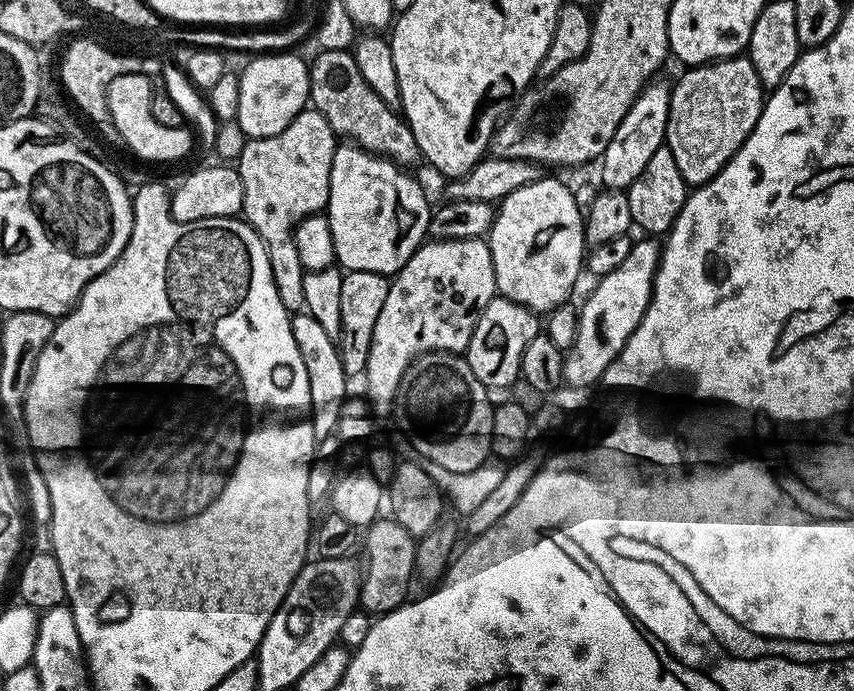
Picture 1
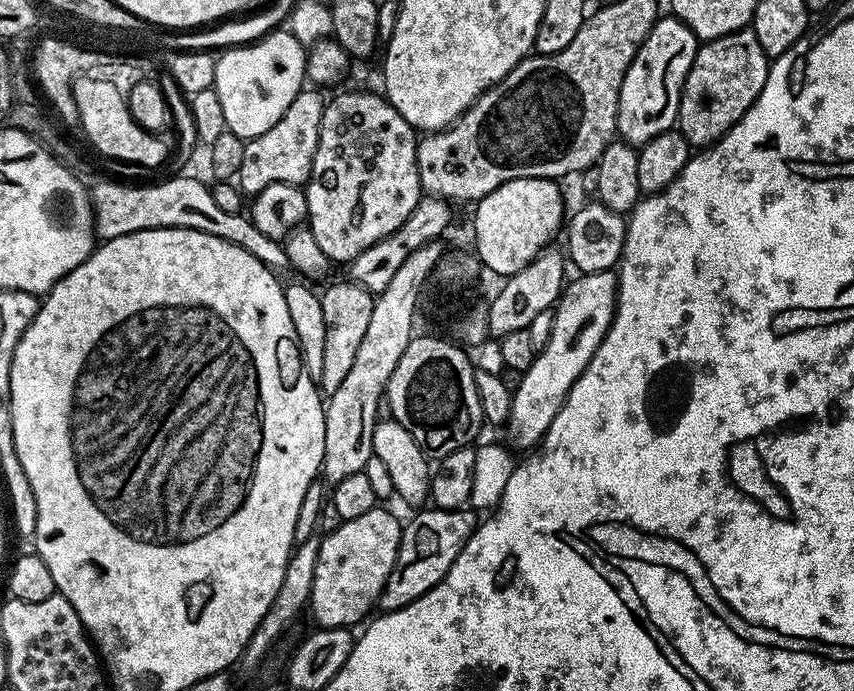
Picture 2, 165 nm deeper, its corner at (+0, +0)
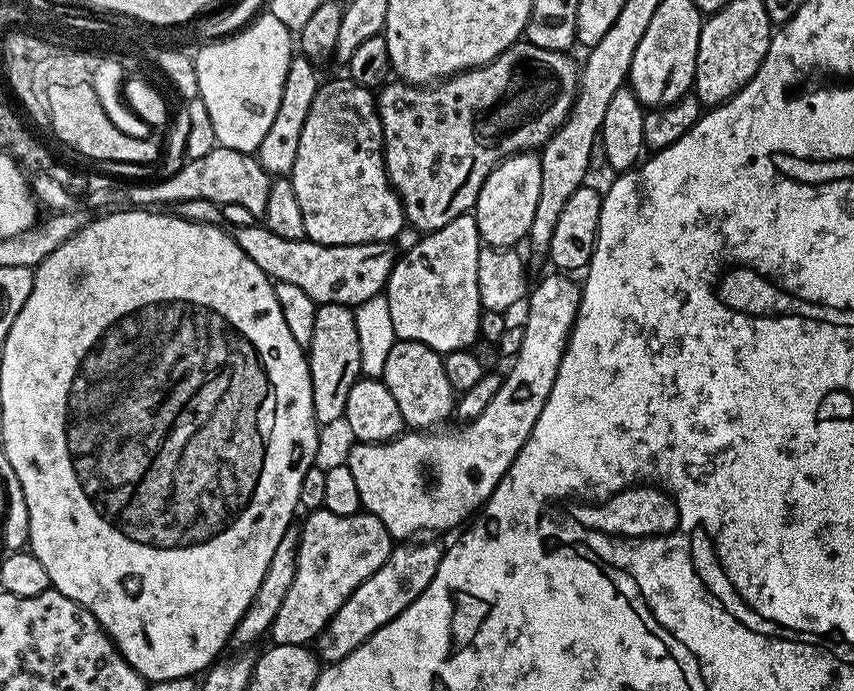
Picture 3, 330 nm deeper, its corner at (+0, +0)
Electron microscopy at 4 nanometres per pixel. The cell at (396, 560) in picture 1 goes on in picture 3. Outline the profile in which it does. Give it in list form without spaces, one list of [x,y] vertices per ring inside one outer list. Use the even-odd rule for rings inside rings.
[[[312,510],[305,516],[308,517],[300,528],[294,582],[290,582],[290,591],[272,623],[272,644],[311,645],[342,602],[383,566],[394,547],[392,536],[376,516],[339,516],[327,510]]]

